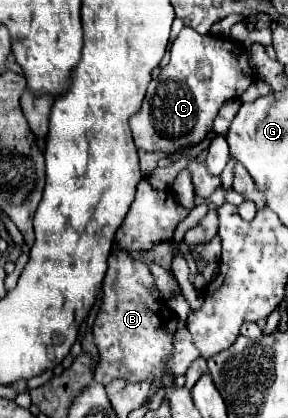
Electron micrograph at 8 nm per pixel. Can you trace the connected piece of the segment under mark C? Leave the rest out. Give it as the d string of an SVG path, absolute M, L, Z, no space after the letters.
M183 28L171 46L169 64L159 72L157 78L151 80L141 110L131 118L131 132L135 138L135 146L145 152L165 152L165 154L177 152L187 146L195 146L203 132L205 136L211 132L213 120L217 118L225 100L239 98L253 84L253 80L255 76L249 66L247 54L235 48L231 40L211 34L201 36L191 28Z

